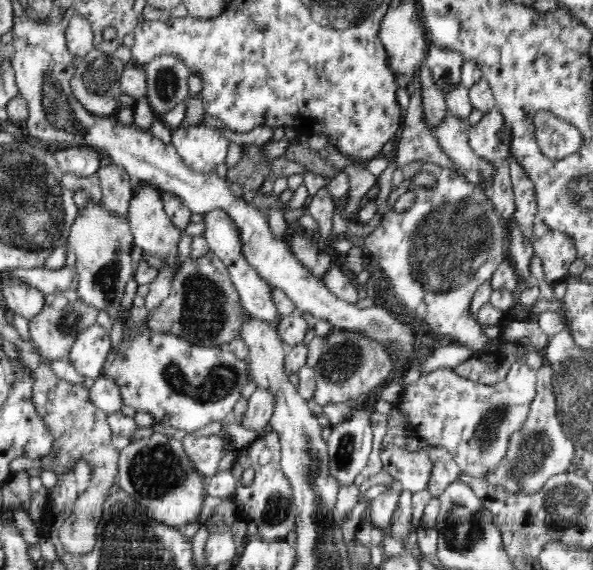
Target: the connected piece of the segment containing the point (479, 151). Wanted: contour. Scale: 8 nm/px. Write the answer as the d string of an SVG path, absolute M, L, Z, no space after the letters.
M496 107L470 128L470 147L482 159L500 164L511 155L512 136L503 115Z

